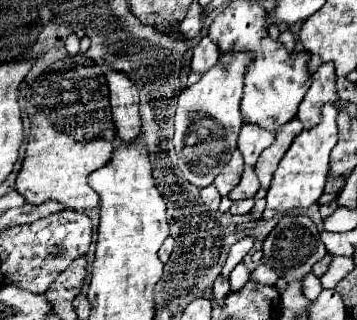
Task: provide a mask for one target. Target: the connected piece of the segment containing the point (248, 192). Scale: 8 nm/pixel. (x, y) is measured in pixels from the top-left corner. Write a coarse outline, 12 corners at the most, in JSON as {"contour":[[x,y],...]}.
{"contour":[[244,168],[230,200],[252,198],[260,188],[254,168]]}

